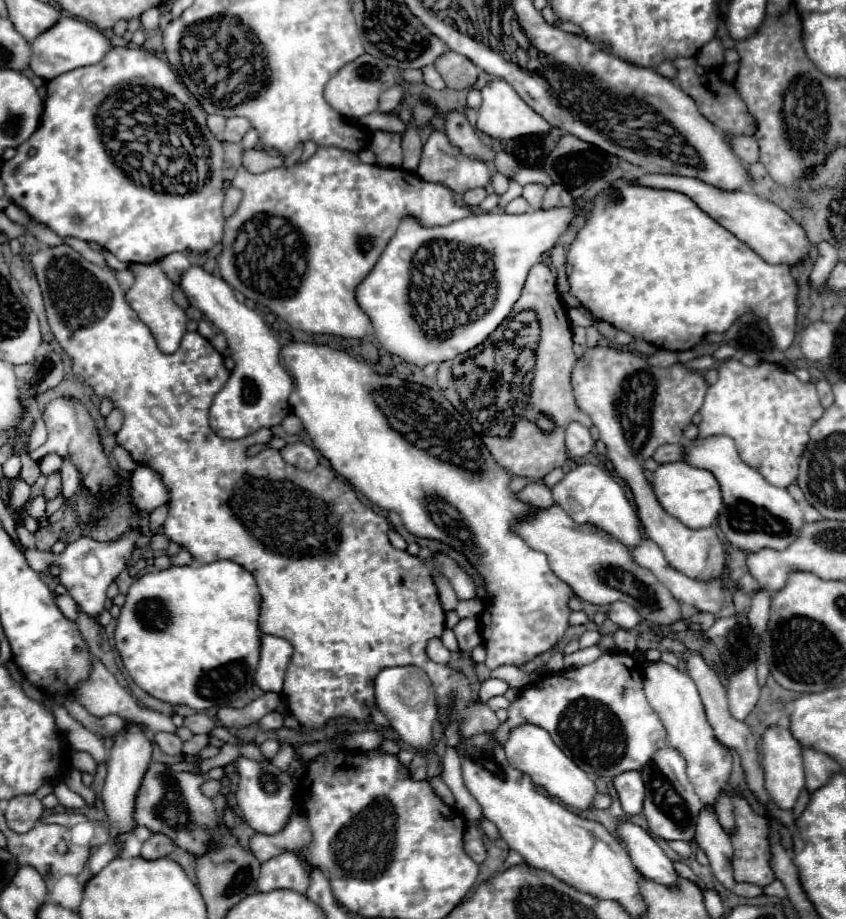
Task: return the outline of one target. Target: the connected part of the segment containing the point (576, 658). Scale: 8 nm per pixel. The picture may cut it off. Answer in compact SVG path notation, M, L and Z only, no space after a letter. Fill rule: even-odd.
M588 647L588 649L580 649L572 655L566 655L564 657L564 663L566 667L582 667L586 663L594 663L594 659L600 659L606 651L598 649L598 647Z

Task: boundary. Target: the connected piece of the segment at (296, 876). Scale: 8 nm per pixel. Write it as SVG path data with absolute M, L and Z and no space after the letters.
M282 851L280 855L262 863L262 873L258 879L260 891L292 889L296 893L306 893L310 877L300 865L300 859L292 851Z

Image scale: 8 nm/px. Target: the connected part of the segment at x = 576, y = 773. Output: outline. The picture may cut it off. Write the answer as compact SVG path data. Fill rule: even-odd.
M532 723L516 725L506 741L506 757L512 767L528 773L536 785L544 787L552 797L558 797L562 803L578 809L592 807L592 799L596 795L594 781L570 757L564 755L564 751L550 739L550 733L546 729L534 727Z

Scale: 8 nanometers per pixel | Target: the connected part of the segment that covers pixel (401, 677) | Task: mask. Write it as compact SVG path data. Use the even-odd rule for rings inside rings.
M386 667L374 679L376 707L384 713L392 729L412 747L426 747L432 739L432 723L436 719L436 695L428 675L418 667Z

